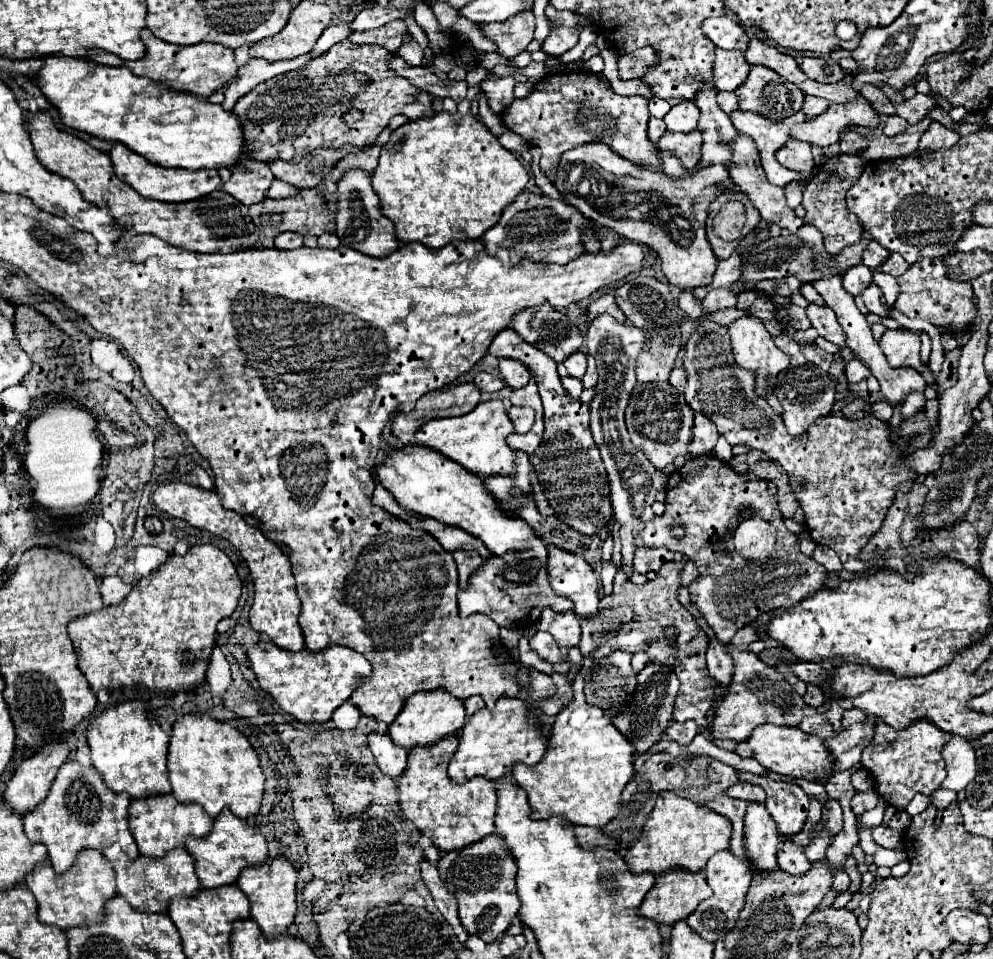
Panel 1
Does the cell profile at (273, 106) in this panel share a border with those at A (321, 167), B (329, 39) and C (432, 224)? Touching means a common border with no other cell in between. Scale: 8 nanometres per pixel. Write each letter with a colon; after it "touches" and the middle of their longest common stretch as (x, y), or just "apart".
A: touches (319, 147)
B: touches (329, 48)
C: touches (422, 118)

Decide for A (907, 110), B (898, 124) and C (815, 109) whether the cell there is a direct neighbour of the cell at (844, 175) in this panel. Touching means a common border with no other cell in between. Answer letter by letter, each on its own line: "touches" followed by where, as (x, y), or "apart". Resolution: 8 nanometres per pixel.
A: apart
B: apart
C: apart

